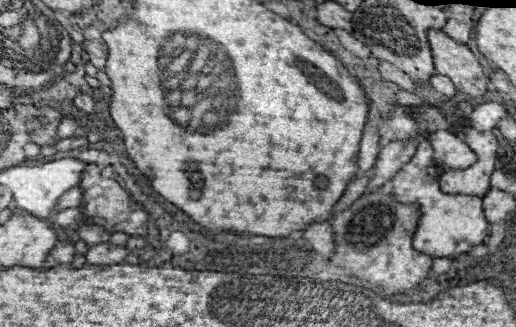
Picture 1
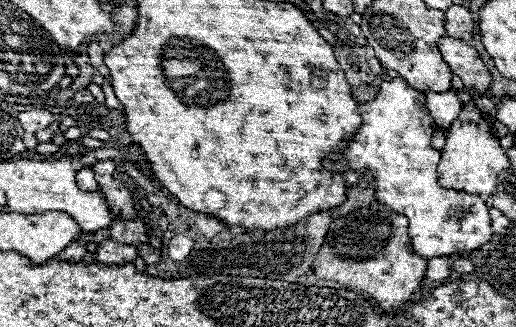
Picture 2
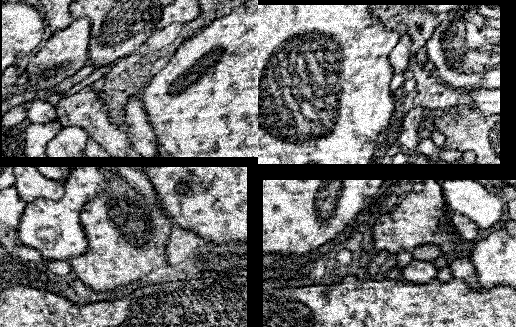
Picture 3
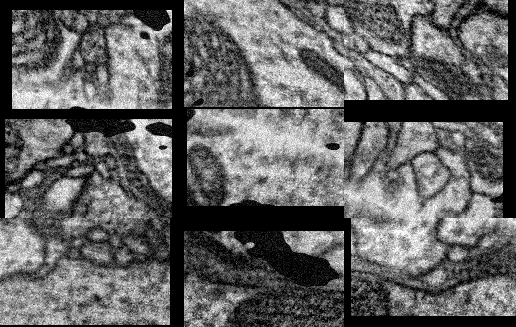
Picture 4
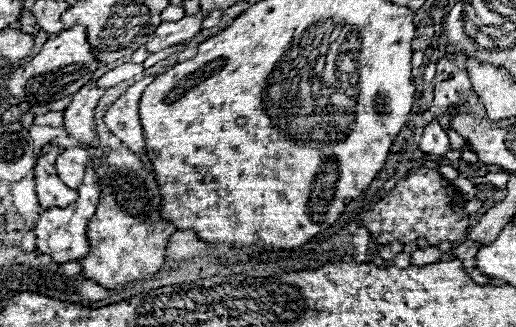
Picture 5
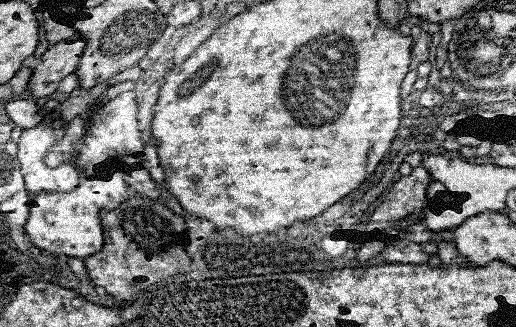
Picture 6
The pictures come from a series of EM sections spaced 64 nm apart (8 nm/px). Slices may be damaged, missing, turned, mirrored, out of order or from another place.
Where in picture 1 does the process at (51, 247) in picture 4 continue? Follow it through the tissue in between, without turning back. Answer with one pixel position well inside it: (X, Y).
(63, 253)

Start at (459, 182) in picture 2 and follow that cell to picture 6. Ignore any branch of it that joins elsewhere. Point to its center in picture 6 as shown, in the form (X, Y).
(32, 144)

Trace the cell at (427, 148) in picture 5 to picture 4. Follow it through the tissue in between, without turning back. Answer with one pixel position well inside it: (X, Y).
(95, 146)

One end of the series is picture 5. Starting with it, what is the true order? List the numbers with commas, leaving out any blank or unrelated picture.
5, 4, 3, 1, 6, 2

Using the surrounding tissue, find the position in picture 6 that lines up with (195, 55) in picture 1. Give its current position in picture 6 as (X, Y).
(320, 55)

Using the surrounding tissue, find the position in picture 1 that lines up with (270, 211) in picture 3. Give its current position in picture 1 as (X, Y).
(249, 195)

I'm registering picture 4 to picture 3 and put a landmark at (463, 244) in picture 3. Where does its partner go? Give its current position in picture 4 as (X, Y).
(59, 225)

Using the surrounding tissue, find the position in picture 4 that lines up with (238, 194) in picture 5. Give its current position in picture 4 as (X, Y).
(293, 186)

